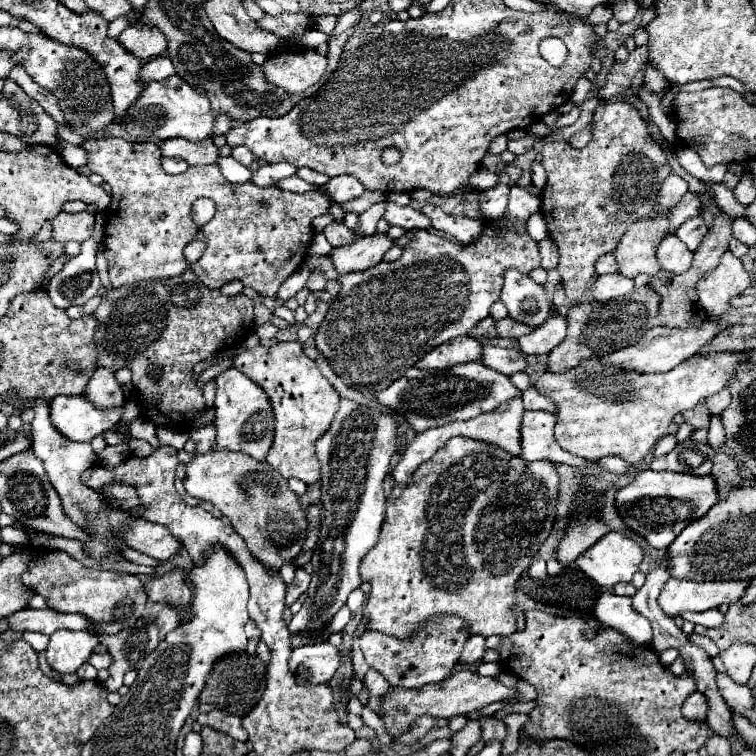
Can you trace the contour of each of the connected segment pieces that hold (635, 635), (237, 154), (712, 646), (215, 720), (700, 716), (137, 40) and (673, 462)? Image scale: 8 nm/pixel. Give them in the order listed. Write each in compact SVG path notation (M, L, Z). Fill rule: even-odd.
M611 592L601 594L595 616L603 626L623 632L631 642L639 646L651 644L651 624L645 616L639 616L639 612L631 608L629 596L615 596Z
M243 146L235 148L235 150L231 152L231 156L233 156L237 162L241 162L243 166L247 166L247 168L251 168L251 164L253 164L253 160L255 160L255 156L253 156L247 148L243 148Z
M691 634L689 636L689 640L693 642L693 644L699 644L699 648L703 648L709 656L717 656L719 654L719 648L717 648L717 644L711 640L711 638L707 638L707 636L699 636L699 634Z
M213 710L213 712L207 712L207 714L199 714L197 722L199 722L201 726L217 728L217 730L229 734L229 736L235 738L235 740L247 742L247 732L245 732L243 726L241 726L241 718L235 716L235 714L227 714L227 712L223 712L223 710Z
M693 692L683 704L683 716L687 716L687 720L705 720L705 714L707 714L707 700L703 698L701 692Z
M143 22L135 24L135 26L127 26L119 34L119 42L129 52L139 56L141 60L163 56L167 52L167 40L165 40L163 32L159 32L157 28L151 28L149 24L143 24Z
M685 440L677 444L667 456L655 458L651 462L651 470L705 476L711 472L711 464L713 464L713 450L709 444L695 444Z

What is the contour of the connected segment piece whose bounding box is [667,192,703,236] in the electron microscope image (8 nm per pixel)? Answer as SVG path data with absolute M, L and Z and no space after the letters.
M687 192L687 196L683 196L683 200L671 208L671 212L667 212L667 220L671 220L671 228L667 228L667 236L675 234L675 230L689 218L693 216L699 216L703 210L699 198L693 194L693 192Z

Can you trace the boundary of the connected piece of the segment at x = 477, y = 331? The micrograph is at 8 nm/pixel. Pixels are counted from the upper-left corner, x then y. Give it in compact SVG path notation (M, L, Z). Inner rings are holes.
M487 316L485 320L481 320L471 332L469 332L473 338L479 338L479 336L485 336L485 338L495 338L497 336L497 330L495 330L495 320L491 316Z

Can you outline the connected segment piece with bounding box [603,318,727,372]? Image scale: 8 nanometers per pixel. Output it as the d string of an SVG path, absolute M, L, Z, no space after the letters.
M705 318L699 328L685 328L685 330L667 328L667 326L655 326L655 328L649 328L635 346L611 352L611 354L605 356L603 362L615 364L615 366L623 366L623 368L629 368L629 370L637 370L637 372L667 372L667 370L675 368L679 362L683 362L689 356L697 354L725 326L727 324L723 324L719 318Z

